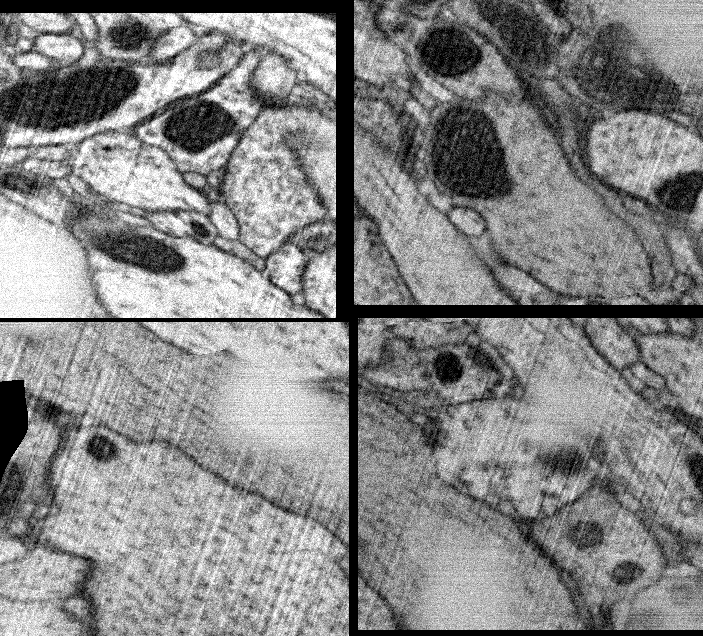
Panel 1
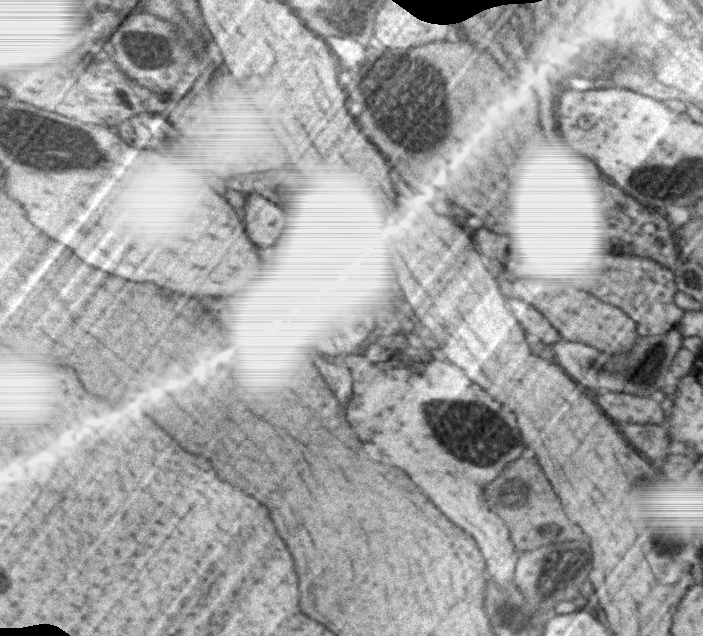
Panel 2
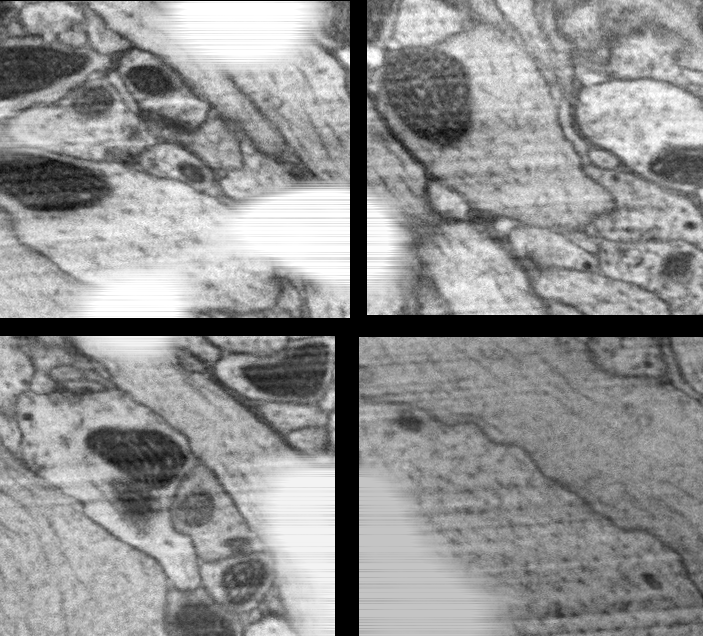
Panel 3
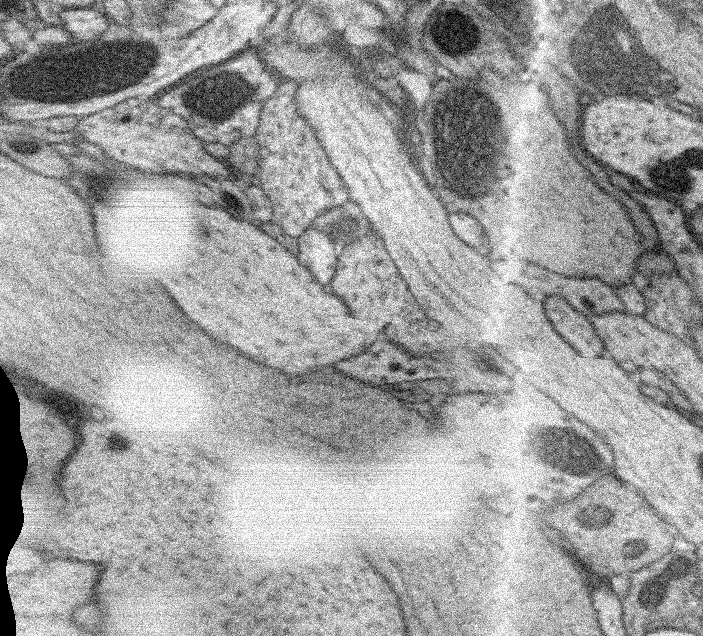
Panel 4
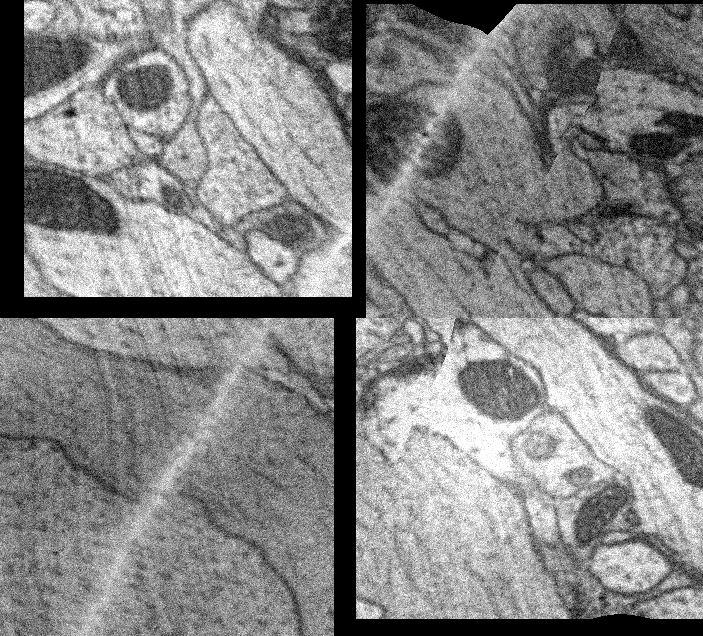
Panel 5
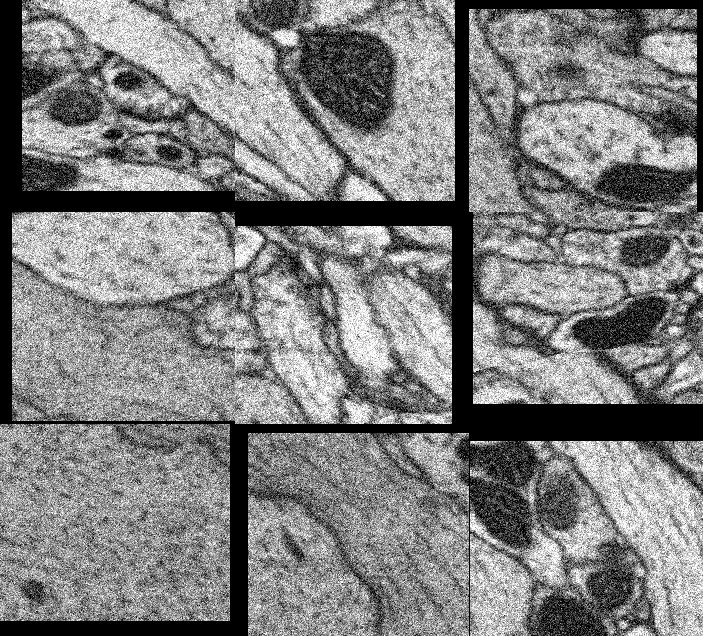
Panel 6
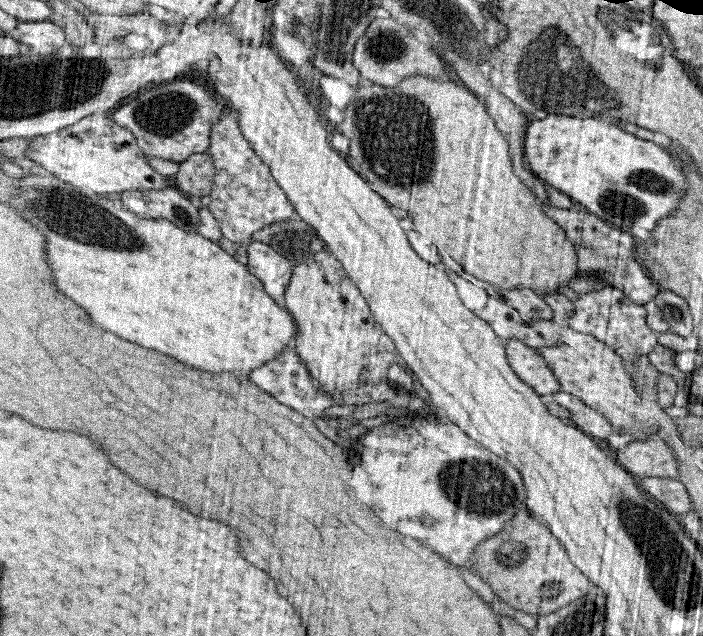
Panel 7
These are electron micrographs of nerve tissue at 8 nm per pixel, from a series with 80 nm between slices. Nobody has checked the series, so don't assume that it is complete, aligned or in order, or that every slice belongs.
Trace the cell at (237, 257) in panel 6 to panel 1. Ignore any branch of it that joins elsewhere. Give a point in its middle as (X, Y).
(287, 268)

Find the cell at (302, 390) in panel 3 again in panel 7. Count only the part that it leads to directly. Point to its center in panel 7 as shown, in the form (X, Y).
(597, 425)

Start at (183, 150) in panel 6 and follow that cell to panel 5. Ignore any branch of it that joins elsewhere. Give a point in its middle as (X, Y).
(152, 181)

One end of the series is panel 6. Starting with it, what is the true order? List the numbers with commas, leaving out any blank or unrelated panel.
6, 3, 2, 5, 7, 4, 1

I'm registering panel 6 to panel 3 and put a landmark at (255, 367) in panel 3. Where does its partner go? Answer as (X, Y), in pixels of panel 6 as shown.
(588, 324)

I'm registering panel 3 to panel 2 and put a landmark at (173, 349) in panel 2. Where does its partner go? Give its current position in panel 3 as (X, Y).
(571, 394)

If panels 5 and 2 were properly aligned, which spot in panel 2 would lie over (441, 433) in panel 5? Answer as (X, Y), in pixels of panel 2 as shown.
(403, 471)

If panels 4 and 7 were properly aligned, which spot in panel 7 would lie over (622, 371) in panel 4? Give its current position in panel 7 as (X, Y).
(532, 393)

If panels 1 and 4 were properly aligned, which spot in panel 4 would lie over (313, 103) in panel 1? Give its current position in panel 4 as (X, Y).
(336, 64)

